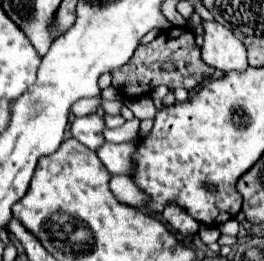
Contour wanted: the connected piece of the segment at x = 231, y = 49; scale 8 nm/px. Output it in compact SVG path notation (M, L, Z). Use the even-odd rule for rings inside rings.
M201 20L201 24L205 38L201 46L201 56L209 66L215 66L217 70L223 72L247 68L245 46L231 34L231 30L227 30L219 22Z

